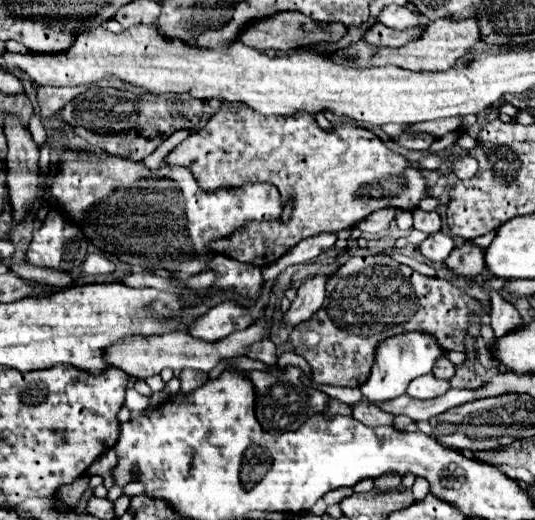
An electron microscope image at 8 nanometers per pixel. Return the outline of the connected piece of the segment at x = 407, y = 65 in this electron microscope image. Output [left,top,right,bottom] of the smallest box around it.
[345,18,479,72]

